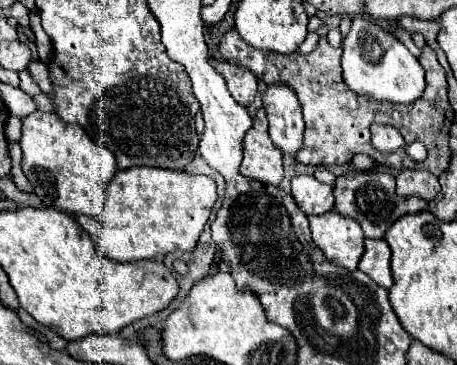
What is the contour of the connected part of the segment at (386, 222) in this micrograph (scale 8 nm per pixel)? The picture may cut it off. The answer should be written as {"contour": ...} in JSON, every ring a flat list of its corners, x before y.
{"contour":[[373,170,373,172,343,174,337,178,333,190,335,190,335,212,357,220,367,238,383,238,387,228,399,216,427,208,427,202,419,196,407,196,405,200,401,200,395,194,395,178,389,172,375,172]]}

